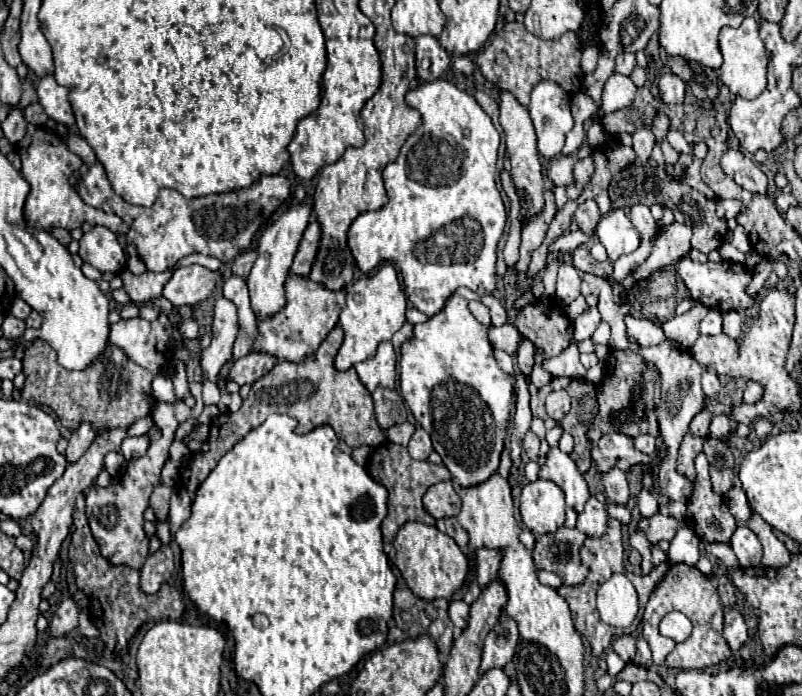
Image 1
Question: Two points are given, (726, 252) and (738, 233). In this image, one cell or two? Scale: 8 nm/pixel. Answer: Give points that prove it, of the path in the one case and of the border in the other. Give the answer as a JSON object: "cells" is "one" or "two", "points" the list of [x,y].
{"cells":"two","points":[[729,237],[731,245],[739,249],[739,251],[747,252],[750,251],[752,248]]}

